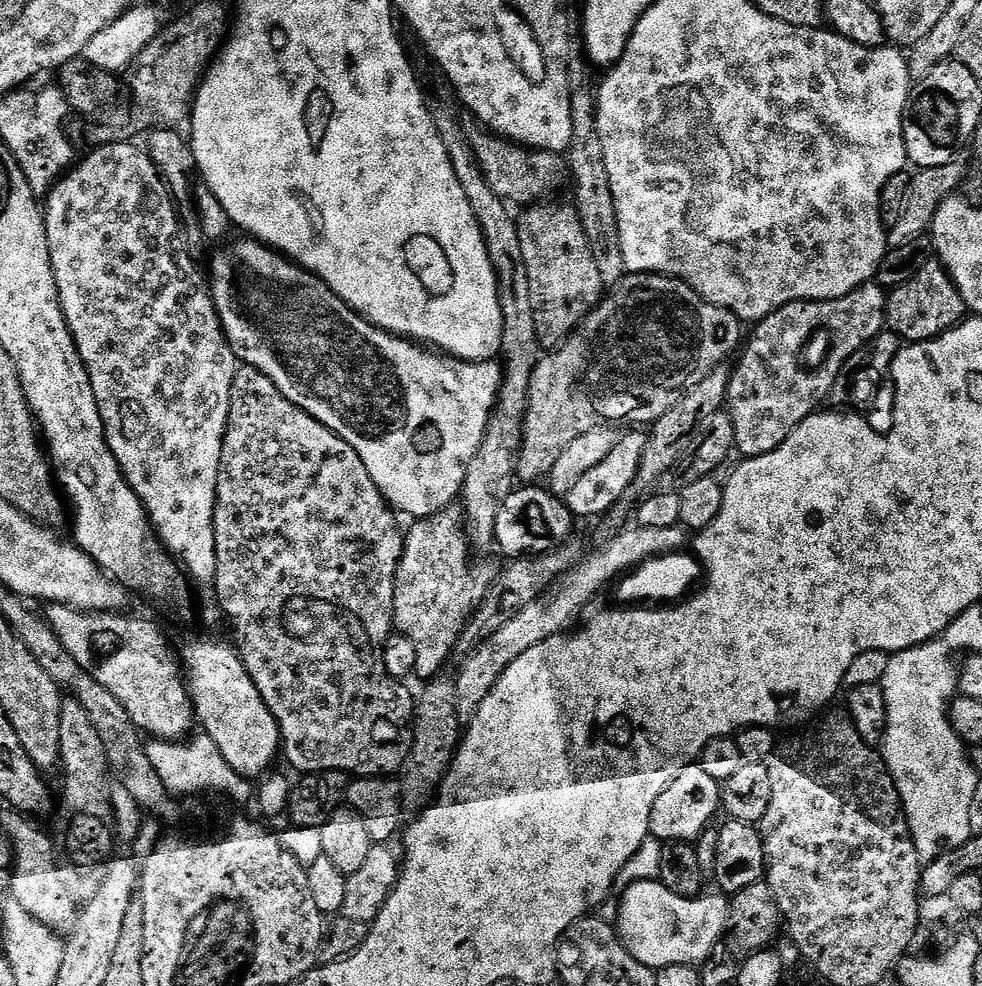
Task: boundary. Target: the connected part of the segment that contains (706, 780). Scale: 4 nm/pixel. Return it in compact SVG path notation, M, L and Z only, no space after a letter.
M700 762L686 766L650 810L649 833L661 842L695 842L713 823L722 808L722 784L706 774Z

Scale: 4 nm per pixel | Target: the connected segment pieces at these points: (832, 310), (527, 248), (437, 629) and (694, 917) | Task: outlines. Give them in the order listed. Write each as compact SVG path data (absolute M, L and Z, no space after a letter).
M869 282L837 300L795 300L759 321L739 353L740 361L734 367L728 387L726 411L734 422L735 451L741 452L741 457L751 458L770 454L770 450L782 446L789 434L821 407L818 401L812 400L812 392L808 392L812 378L824 380L824 376L814 376L817 367L807 362L811 342L821 335L827 341L825 355L832 360L832 372L843 373L847 361L844 348L848 348L848 344L840 344L831 334L868 332L874 339L872 332L878 335L885 331L887 305L885 289L880 289L876 282Z
M537 202L531 206L525 207L521 216L516 220L516 229L518 230L518 242L522 242L522 258L526 262L526 278L530 278L530 306L534 306L534 322L536 323L536 333L540 339L540 347L544 350L555 350L580 327L581 322L585 320L592 309L600 303L605 295L606 287L599 274L598 262L594 262L594 250L590 248L588 236L584 233L584 226L580 221L580 214L571 203L568 204L548 204L552 202Z
M449 506L437 511L435 516L426 516L415 521L412 529L407 529L404 553L396 571L394 590L394 624L399 635L408 636L414 642L418 653L415 675L427 682L441 671L440 668L456 650L456 644L464 633L464 628L472 619L472 613L488 597L488 590L494 583L494 571L488 564L471 564L468 561L470 541L466 531L466 517L463 507Z
M655 879L629 883L625 888L624 901L620 904L618 931L620 939L623 940L624 945L628 947L630 954L639 964L659 970L671 964L684 964L684 956L700 956L707 961L711 957L711 952L718 948L717 945L723 941L726 929L730 924L730 904L723 895L701 894L695 897L693 902L687 896L674 894L667 886Z

